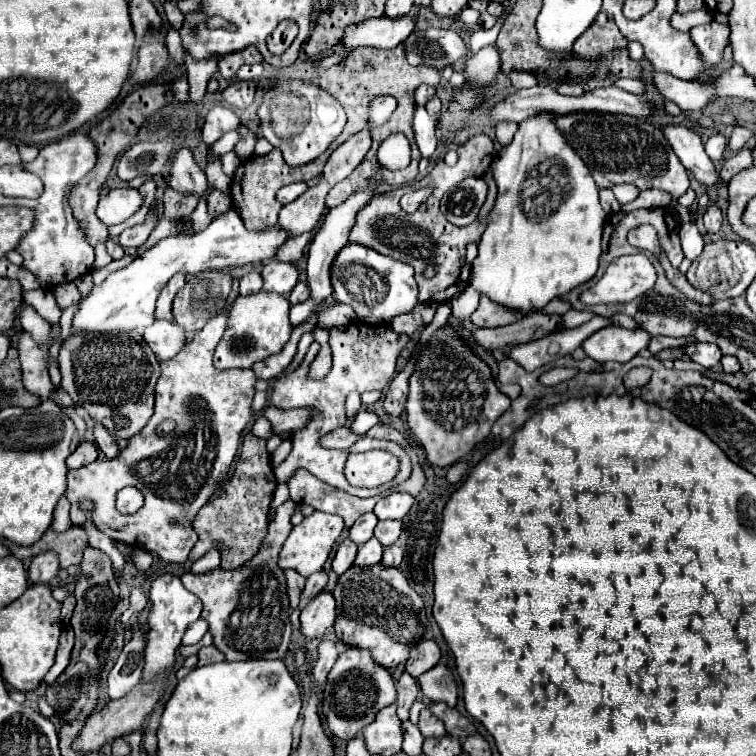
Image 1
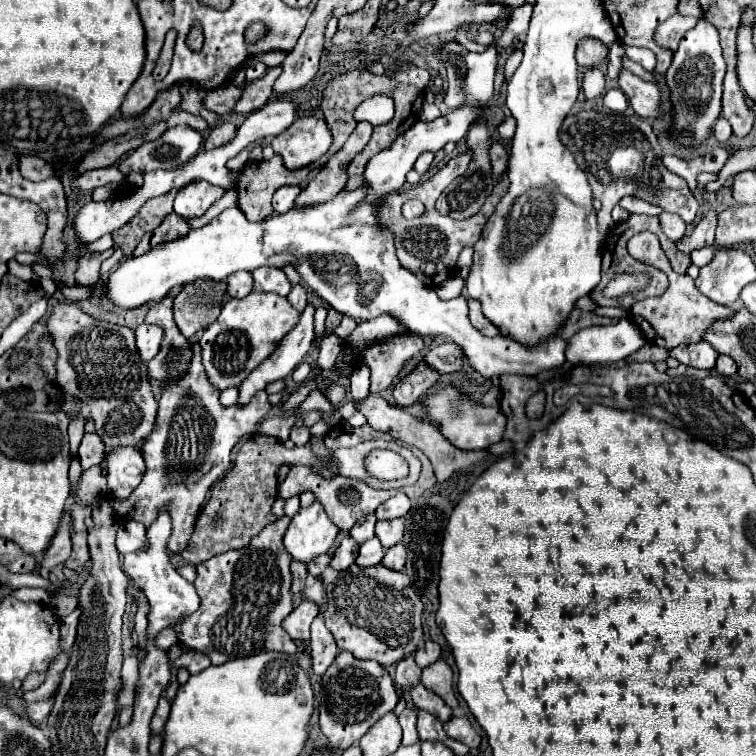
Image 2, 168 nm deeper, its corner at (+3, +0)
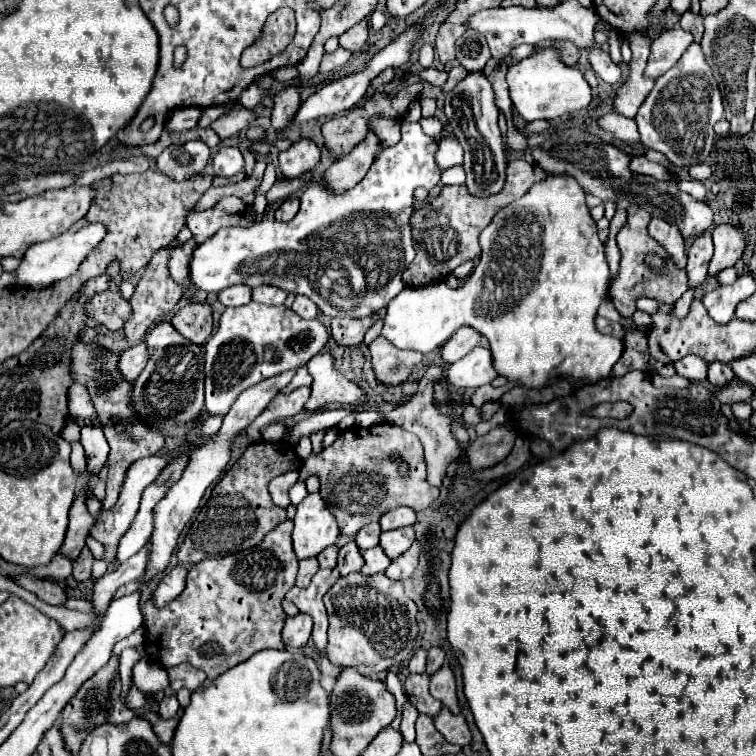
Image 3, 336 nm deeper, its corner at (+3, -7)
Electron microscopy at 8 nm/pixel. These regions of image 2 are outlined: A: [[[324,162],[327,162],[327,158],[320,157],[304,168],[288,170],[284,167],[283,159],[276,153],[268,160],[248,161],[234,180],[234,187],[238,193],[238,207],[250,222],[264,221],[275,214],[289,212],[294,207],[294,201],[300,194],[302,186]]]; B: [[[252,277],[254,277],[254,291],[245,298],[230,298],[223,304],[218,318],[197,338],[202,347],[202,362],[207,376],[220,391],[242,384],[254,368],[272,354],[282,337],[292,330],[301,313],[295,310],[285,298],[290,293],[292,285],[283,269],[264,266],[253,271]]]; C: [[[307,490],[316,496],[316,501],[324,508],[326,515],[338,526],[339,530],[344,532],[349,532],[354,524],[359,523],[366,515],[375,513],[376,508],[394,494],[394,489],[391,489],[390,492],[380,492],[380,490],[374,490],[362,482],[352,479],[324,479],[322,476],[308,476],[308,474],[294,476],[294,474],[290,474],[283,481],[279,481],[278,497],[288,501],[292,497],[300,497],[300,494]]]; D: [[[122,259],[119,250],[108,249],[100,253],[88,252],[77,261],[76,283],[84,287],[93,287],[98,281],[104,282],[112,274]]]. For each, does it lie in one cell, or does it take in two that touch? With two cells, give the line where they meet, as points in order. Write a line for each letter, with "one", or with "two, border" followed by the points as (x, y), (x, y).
A: two, border (301, 186), (286, 184), (273, 193), (270, 202), (276, 213)
B: two, border (254, 291), (272, 292), (284, 297)
C: one
D: two, border (114, 250), (99, 267), (100, 279)

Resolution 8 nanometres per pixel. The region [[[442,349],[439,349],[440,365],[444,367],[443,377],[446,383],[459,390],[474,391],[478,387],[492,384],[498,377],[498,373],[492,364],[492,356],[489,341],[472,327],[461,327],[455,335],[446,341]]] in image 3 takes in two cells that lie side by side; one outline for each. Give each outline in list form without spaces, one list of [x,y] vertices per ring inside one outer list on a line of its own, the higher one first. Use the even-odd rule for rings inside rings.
[[[461,327],[439,349],[440,365],[447,367],[468,356],[476,347],[489,348],[489,341],[472,327]]]
[[[476,347],[465,358],[444,367],[443,372],[448,385],[470,392],[487,383],[492,384],[498,375],[492,364],[490,348],[482,347]]]

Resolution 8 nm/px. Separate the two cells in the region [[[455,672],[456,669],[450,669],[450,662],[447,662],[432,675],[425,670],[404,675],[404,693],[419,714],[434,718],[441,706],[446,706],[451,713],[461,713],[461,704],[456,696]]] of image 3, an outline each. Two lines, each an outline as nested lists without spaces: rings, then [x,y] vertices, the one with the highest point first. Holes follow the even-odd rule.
[[[450,662],[444,664],[439,671],[430,677],[429,690],[432,696],[450,709],[451,713],[461,713],[461,704],[456,696],[456,669],[450,669]]]
[[[424,670],[421,673],[409,672],[404,676],[403,687],[408,701],[416,707],[419,714],[434,718],[440,712],[442,703],[429,690],[431,675]]]

